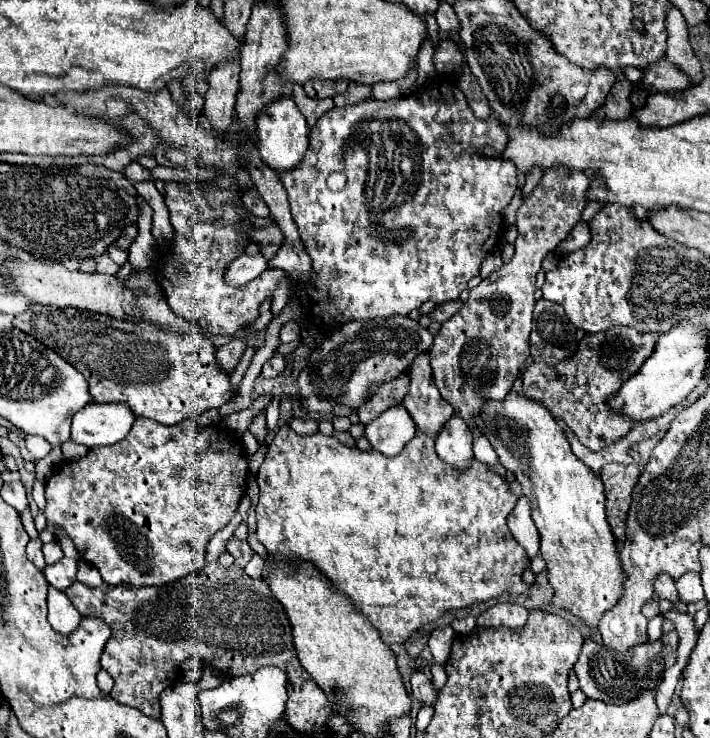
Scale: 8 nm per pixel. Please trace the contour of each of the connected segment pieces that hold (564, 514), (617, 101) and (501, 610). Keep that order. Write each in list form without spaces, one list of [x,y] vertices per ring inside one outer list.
[[[508,392],[504,400],[486,400],[484,412],[480,412],[480,416],[472,416],[472,420],[490,440],[500,464],[522,484],[522,492],[532,504],[532,520],[540,532],[540,554],[548,562],[548,582],[554,588],[552,604],[556,608],[570,610],[588,626],[598,626],[600,616],[620,600],[624,582],[614,536],[606,522],[606,496],[602,480],[572,454],[560,424],[548,412],[548,408],[538,404],[538,400],[528,400],[522,394]]]
[[[620,78],[606,100],[606,106],[596,110],[598,118],[630,118],[632,116],[632,102],[630,102],[630,94],[632,94],[634,84],[626,78]]]
[[[502,602],[502,604],[496,604],[496,606],[488,608],[486,612],[482,612],[476,618],[476,624],[480,628],[514,628],[514,630],[520,630],[520,628],[524,628],[526,618],[528,618],[528,612],[522,606]]]

